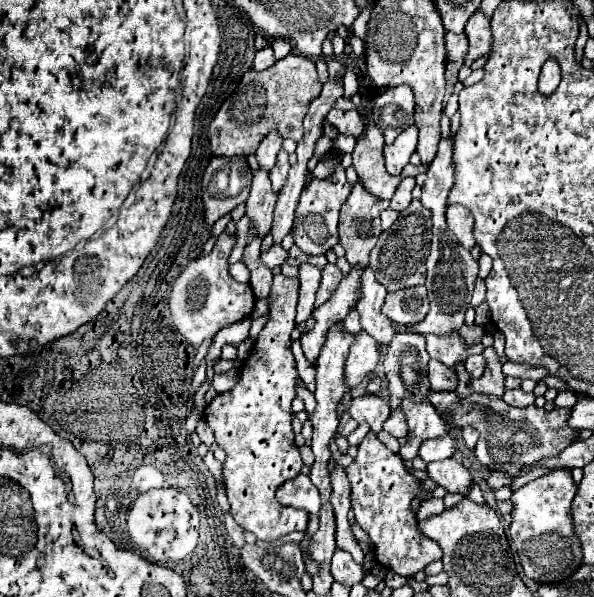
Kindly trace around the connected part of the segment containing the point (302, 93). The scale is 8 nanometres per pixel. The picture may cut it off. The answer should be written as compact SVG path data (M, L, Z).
M290 54L282 60L276 62L276 66L264 70L264 72L256 72L250 70L244 74L238 90L222 104L222 108L218 110L218 114L214 116L212 124L210 124L210 148L214 156L250 156L256 152L258 144L264 140L264 136L278 126L280 136L290 138L294 142L302 140L302 120L304 120L304 112L308 112L308 104L320 96L320 88L322 84L318 82L316 76L316 66L312 60L298 56L298 54Z

